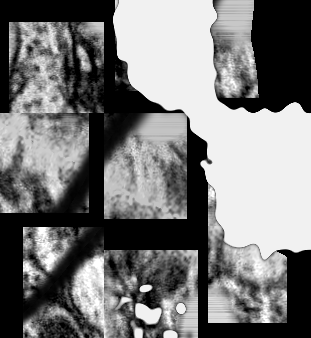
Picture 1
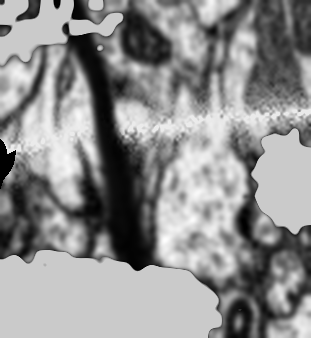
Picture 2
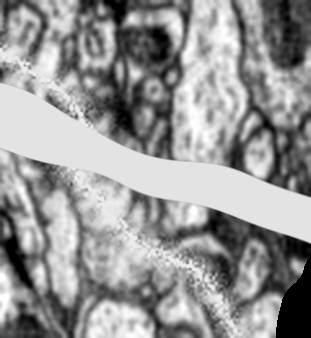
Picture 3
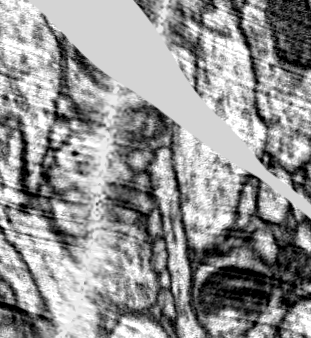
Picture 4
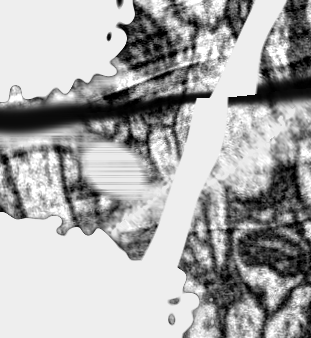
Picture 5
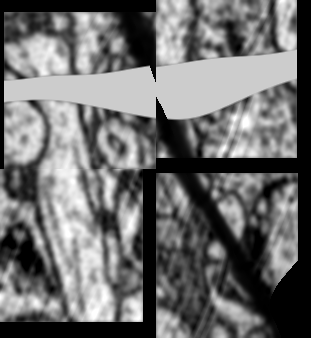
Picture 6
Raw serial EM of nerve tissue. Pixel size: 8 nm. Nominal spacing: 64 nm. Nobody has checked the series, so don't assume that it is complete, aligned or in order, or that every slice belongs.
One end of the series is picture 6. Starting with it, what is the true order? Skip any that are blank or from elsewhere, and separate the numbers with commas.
6, 5, 4, 3, 2, 1

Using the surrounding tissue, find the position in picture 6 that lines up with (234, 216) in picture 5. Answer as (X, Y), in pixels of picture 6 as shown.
(204, 259)

